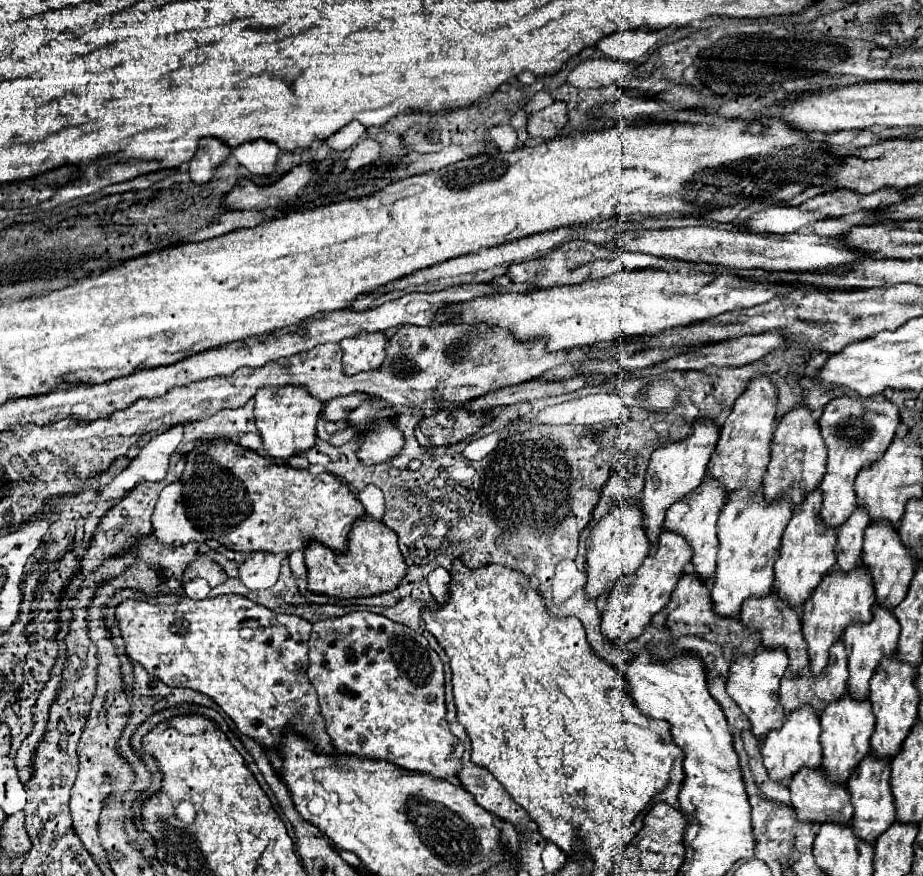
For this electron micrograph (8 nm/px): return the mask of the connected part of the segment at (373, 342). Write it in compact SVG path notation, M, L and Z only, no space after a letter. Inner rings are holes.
M358 334L340 342L342 348L342 366L346 374L358 374L362 370L380 368L386 356L386 336L376 334Z

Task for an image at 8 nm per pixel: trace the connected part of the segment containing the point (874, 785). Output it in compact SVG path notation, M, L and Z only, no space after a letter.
M872 754L864 756L858 768L850 774L848 790L852 794L852 806L854 806L854 818L852 818L854 832L864 840L874 842L896 820L894 796L890 792L890 758L876 758Z

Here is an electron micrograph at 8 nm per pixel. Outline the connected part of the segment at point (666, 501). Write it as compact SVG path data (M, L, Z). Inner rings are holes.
M700 418L698 422L692 424L692 432L684 440L664 444L654 450L650 464L648 464L648 472L646 472L646 486L640 496L646 534L654 546L658 544L658 536L664 524L664 514L670 508L670 504L674 504L678 498L698 488L698 484L706 476L706 466L716 448L718 436L720 436L720 428L716 426L716 422L710 418Z

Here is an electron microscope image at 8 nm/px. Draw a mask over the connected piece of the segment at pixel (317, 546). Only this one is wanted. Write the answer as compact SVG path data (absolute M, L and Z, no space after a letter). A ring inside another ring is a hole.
M362 516L352 524L346 552L336 552L316 540L304 548L304 560L308 568L308 590L336 598L358 598L390 592L406 574L406 564L400 556L394 530L388 530L384 522L378 522L372 516Z

